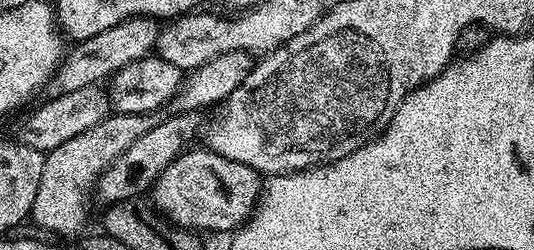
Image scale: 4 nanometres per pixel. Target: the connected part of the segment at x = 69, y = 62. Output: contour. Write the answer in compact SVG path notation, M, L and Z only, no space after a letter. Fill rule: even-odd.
M135 16L130 20L118 22L118 26L110 26L110 30L102 30L102 34L94 34L94 38L79 41L73 47L76 49L73 52L71 49L61 59L56 73L48 79L47 95L61 96L70 94L70 90L103 85L105 81L115 76L122 66L128 66L130 62L138 62L142 58L153 55L161 29L161 25L151 16Z

